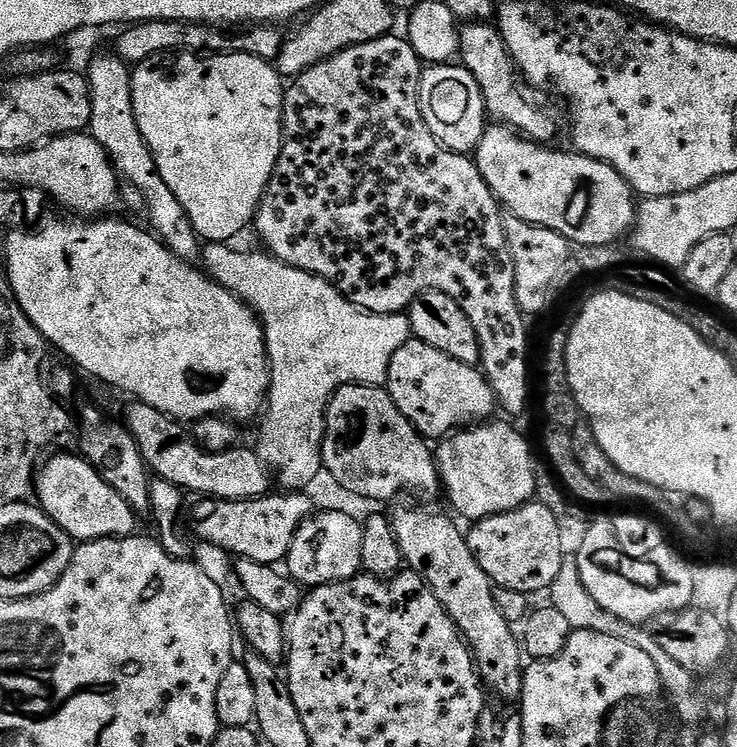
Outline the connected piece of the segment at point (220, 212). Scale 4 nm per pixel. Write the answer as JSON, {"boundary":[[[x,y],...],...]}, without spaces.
{"boundary":[[[225,52],[223,54],[184,54],[179,57],[180,65],[173,70],[172,76],[159,72],[152,66],[140,66],[132,73],[132,105],[134,106],[134,118],[138,122],[138,130],[142,130],[142,138],[146,146],[150,146],[150,154],[156,163],[158,174],[162,174],[162,182],[170,186],[174,198],[182,206],[182,210],[190,218],[197,236],[204,242],[232,242],[232,239],[251,225],[256,219],[256,208],[260,205],[262,194],[274,174],[274,166],[280,157],[282,142],[284,141],[284,93],[285,81],[279,72],[269,61],[251,56],[250,54],[238,54],[237,52]]]}

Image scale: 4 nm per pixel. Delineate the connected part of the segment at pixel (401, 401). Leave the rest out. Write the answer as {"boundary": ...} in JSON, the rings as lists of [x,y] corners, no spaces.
{"boundary":[[[415,338],[408,339],[394,354],[386,391],[416,431],[432,442],[487,421],[498,408],[494,390],[477,365],[458,362],[458,358],[450,358],[450,354]]]}

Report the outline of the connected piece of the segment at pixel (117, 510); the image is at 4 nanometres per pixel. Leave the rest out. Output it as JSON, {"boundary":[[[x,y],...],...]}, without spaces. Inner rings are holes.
{"boundary":[[[83,455],[52,456],[39,465],[34,477],[34,496],[41,512],[45,512],[73,541],[101,540],[111,536],[130,536],[137,531],[137,513],[94,470]]]}

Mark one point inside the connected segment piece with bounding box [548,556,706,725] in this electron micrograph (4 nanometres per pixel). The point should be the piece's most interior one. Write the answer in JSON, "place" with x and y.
{"place":[567,594]}

